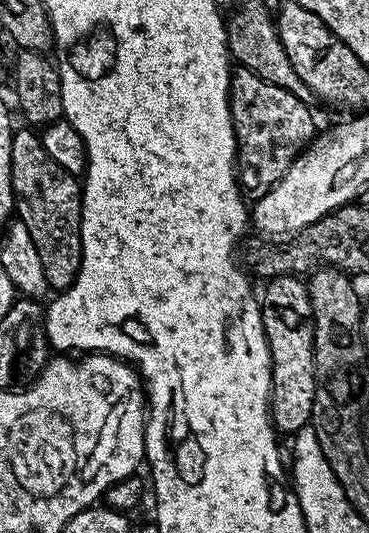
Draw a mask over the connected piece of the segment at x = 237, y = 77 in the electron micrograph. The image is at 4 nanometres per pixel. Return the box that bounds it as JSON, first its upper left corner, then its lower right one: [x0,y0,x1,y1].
[231,66,317,196]

